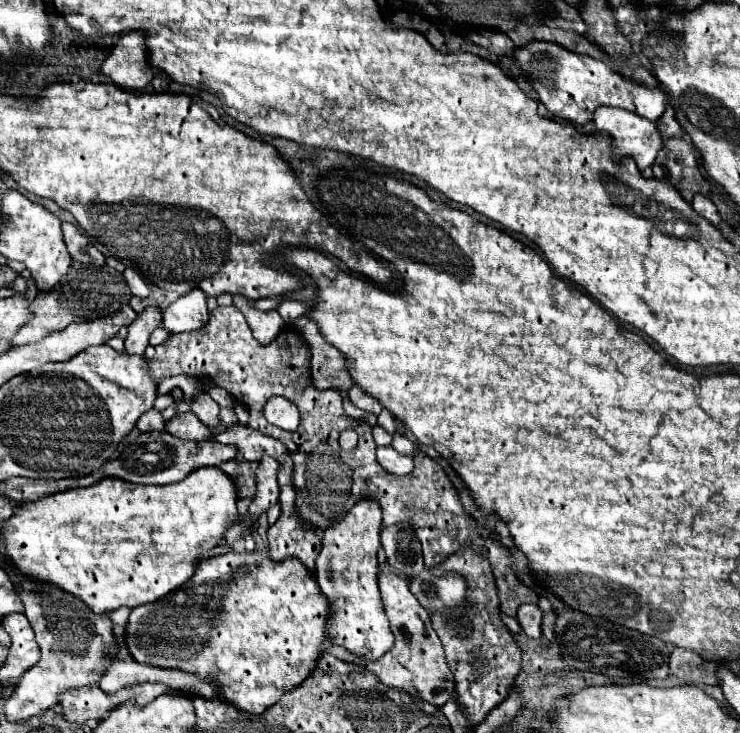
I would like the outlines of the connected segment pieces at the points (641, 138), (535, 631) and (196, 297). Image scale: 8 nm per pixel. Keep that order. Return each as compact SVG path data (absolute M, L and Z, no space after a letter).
M597 108L593 118L597 130L607 132L613 145L613 160L630 156L639 170L651 166L661 150L661 134L655 122L649 122L637 114L621 108Z
M523 604L517 610L517 620L521 624L521 630L529 636L529 638L541 638L541 610L535 604Z
M191 290L189 294L177 298L163 312L163 328L169 334L181 334L189 330L199 330L209 320L207 296L203 290Z

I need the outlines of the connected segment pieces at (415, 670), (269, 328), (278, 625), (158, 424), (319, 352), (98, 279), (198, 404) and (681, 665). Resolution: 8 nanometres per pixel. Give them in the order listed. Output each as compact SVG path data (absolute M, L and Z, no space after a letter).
M383 570L383 574L379 576L379 590L381 590L387 618L391 622L391 630L395 634L395 646L381 660L369 662L367 670L373 672L383 684L391 688L403 690L413 698L425 700L437 708L443 706L453 698L455 682L449 666L445 666L443 646L437 632L431 626L429 612L421 608L417 598L413 598L407 582L387 570Z
M235 296L233 304L245 314L247 324L253 332L253 336L261 342L261 344L269 344L277 338L277 334L283 328L283 318L279 316L277 310L269 310L269 312L261 312L257 308L253 308L253 302L249 302L245 296Z
M227 552L201 560L193 578L165 598L133 608L125 628L127 650L133 660L149 666L175 668L199 678L213 680L219 698L247 714L263 714L283 694L297 688L313 670L325 638L329 602L317 586L315 576L295 558L273 562L259 552Z
M149 410L145 412L139 422L137 422L139 432L153 432L153 430L163 430L165 428L165 420L157 410Z
M301 316L295 320L295 326L311 348L311 372L315 388L327 390L331 386L353 386L343 366L343 354L323 340L315 322L311 322L307 316Z
M73 262L69 272L57 282L53 290L39 292L31 300L29 310L33 318L17 330L17 334L11 338L11 346L25 346L25 344L39 342L41 338L45 338L45 334L51 334L53 330L63 330L65 326L73 322L103 318L105 314L115 314L129 300L131 300L131 292L121 272L109 266L85 266L81 262Z
M201 392L199 396L193 398L191 402L191 412L207 426L217 426L219 422L219 406L207 392Z
M675 648L671 652L669 660L671 674L689 684L717 684L715 668L717 668L715 662L705 662L701 656L697 656L691 650Z

